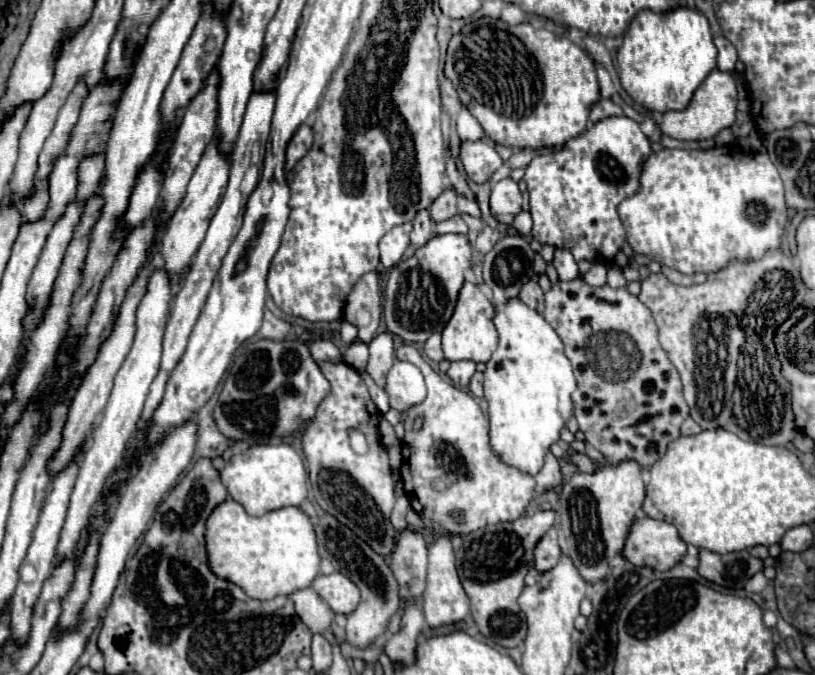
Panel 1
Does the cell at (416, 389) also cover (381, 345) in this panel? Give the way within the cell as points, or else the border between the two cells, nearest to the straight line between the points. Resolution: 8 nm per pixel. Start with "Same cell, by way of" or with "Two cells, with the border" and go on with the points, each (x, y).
Two cells, with the border (385, 387), (388, 372), (390, 371), (390, 368), (392, 368), (392, 366), (394, 365), (395, 359), (397, 359)

